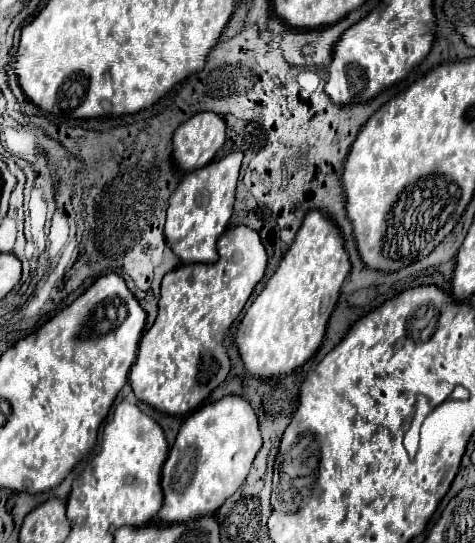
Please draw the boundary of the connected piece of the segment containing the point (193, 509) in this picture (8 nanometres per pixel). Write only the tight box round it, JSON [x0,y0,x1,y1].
[159,396,259,524]

